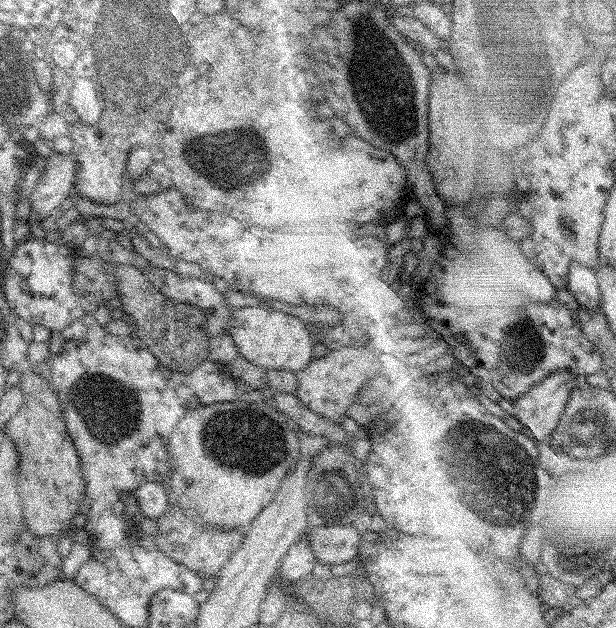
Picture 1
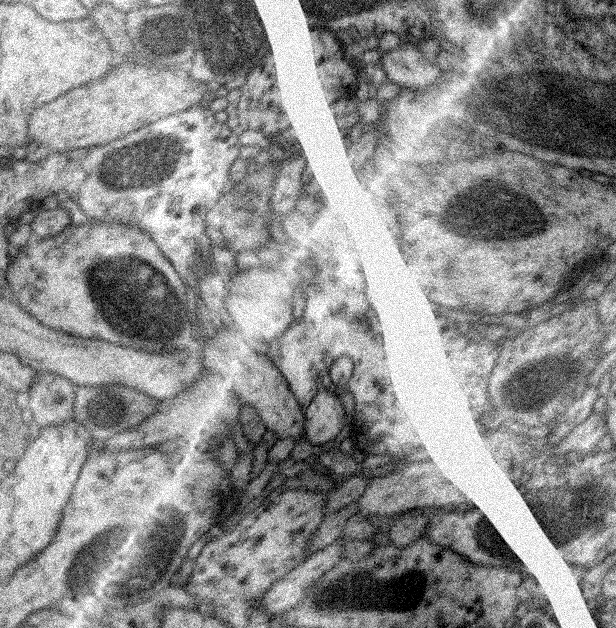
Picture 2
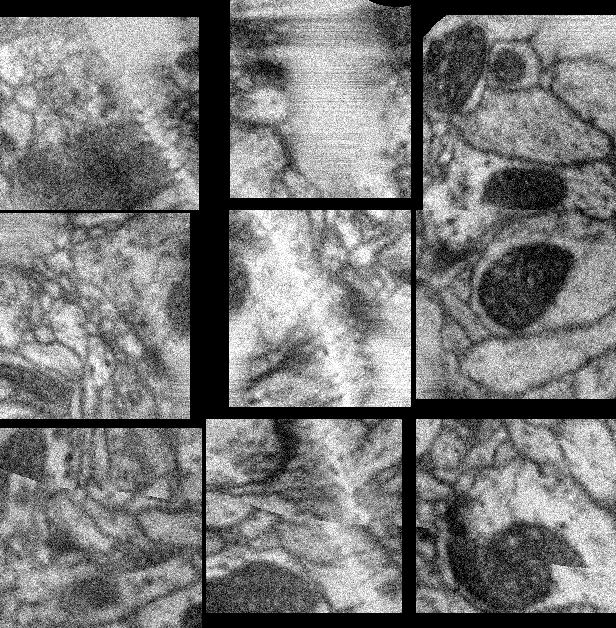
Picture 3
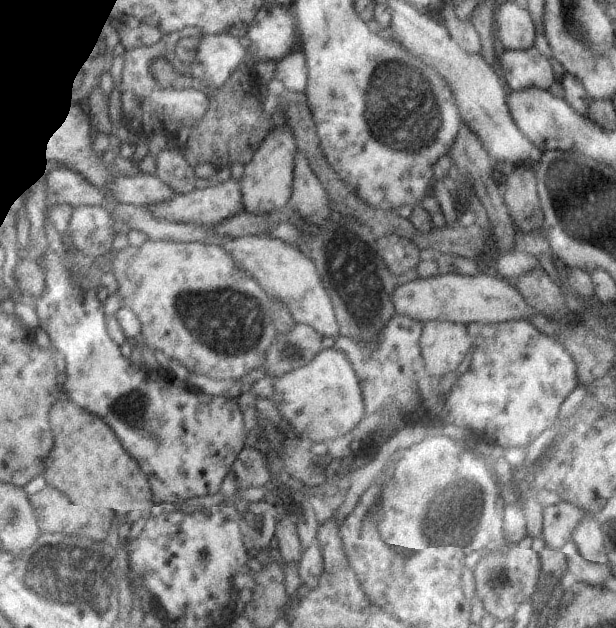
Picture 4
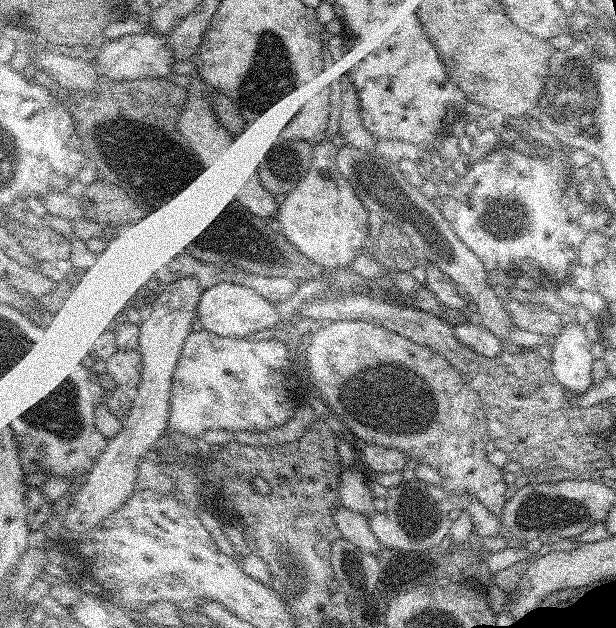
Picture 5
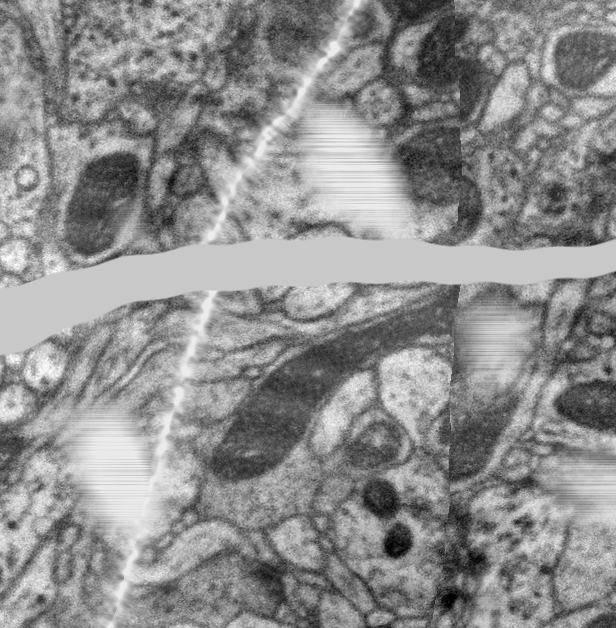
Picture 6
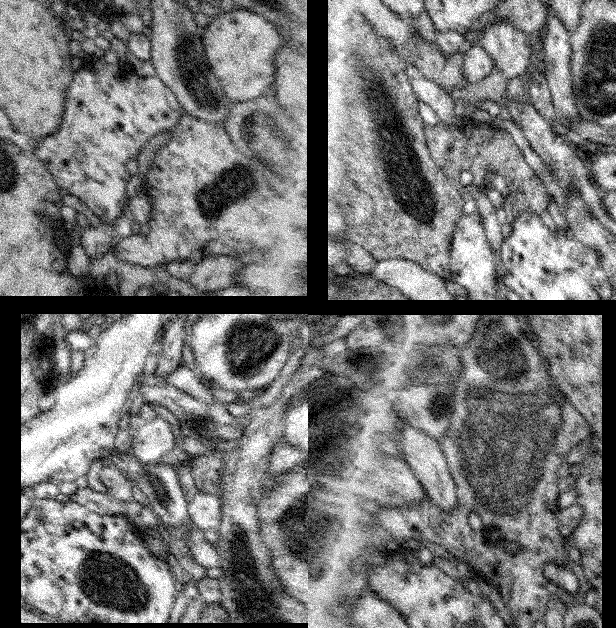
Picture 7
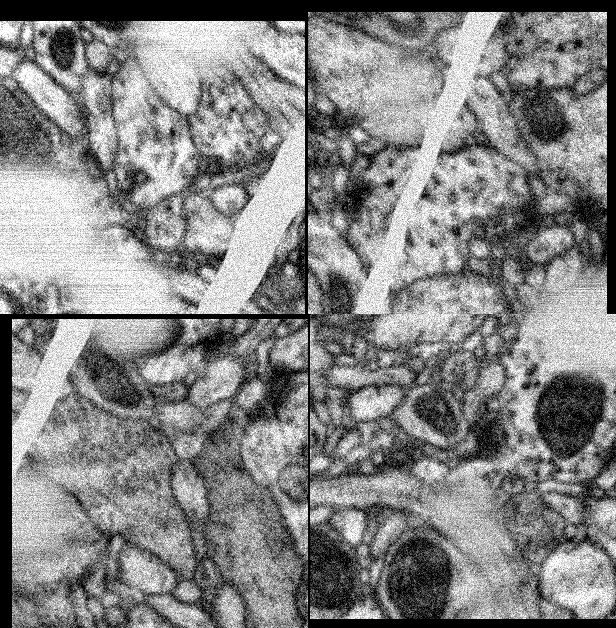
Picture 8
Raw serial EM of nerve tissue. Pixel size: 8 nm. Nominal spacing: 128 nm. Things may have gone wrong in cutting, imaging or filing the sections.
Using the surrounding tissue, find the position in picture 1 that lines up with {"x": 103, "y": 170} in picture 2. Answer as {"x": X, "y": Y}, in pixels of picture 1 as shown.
{"x": 105, "y": 450}

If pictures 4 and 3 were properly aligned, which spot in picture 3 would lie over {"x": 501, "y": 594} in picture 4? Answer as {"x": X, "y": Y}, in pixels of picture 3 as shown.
{"x": 69, "y": 304}

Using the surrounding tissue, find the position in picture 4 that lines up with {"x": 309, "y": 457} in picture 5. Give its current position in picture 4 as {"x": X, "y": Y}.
{"x": 542, "y": 464}

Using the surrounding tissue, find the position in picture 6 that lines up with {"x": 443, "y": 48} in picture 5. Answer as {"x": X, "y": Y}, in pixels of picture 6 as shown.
{"x": 565, "y": 546}

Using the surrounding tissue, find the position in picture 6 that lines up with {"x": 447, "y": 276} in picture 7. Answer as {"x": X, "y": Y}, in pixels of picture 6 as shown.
{"x": 173, "y": 529}

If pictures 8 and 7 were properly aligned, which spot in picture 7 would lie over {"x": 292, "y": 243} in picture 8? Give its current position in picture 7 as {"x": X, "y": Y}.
{"x": 488, "y": 101}

